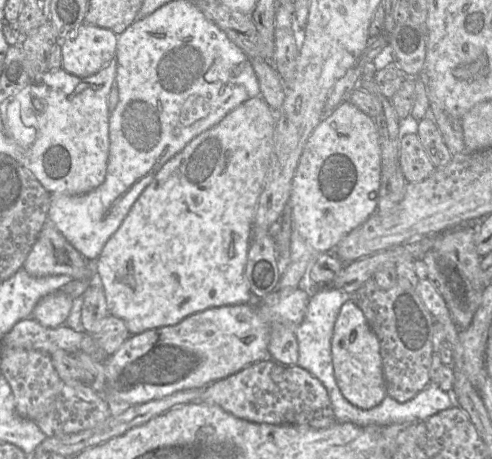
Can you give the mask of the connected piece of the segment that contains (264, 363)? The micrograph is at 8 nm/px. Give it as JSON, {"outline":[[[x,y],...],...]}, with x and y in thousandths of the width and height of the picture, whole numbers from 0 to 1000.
{"outline":[[[545,778],[415,845],[409,876],[437,880],[470,904],[516,922],[663,935],[687,922],[669,858],[648,826],[606,795],[577,795]]]}

